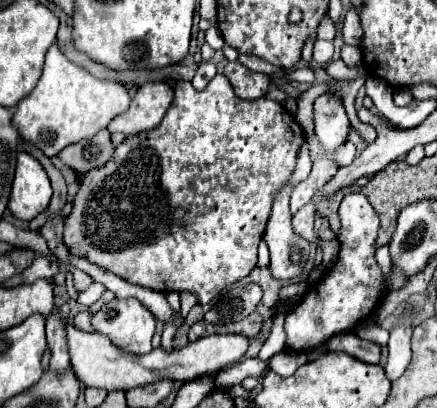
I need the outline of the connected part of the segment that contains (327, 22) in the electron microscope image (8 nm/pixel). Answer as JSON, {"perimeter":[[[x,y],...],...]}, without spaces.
{"perimeter":[[[325,16],[317,29],[317,38],[318,39],[326,39],[326,40],[333,40],[334,39],[334,24],[332,24],[332,20]]]}

